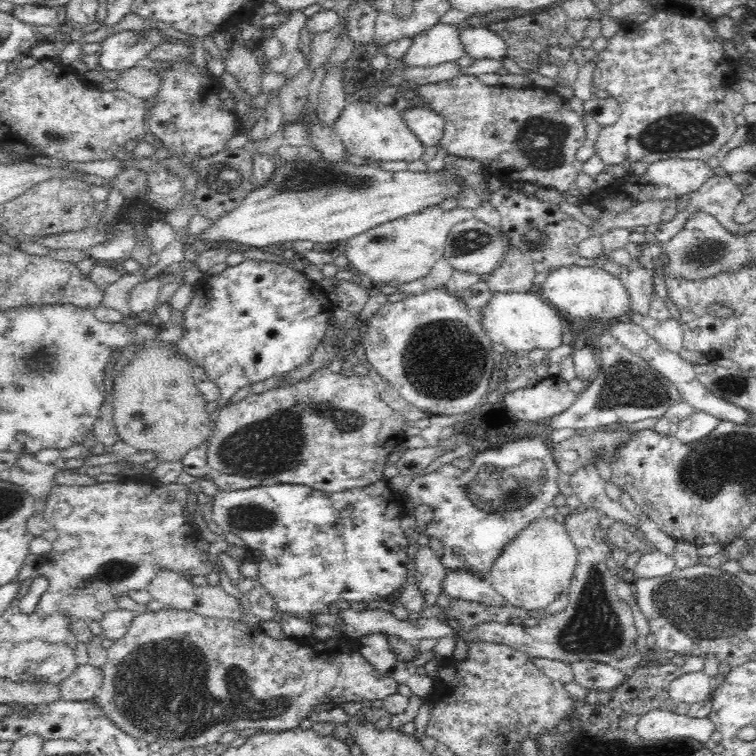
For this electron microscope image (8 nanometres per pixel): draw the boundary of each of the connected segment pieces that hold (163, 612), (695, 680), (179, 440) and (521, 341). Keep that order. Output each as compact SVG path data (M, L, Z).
M162 608L158 611L148 611L136 613L130 628L126 634L114 641L107 650L107 659L102 666L105 672L103 676L103 686L100 692L102 698L102 707L105 715L120 730L126 731L126 734L134 738L140 738L149 743L167 743L176 750L194 749L198 747L218 742L218 738L228 732L228 730L246 730L246 728L256 728L258 730L284 731L292 730L300 726L300 722L309 716L309 712L318 705L341 705L346 702L364 702L373 700L384 700L392 694L396 694L398 683L390 677L379 674L377 670L368 662L368 659L361 654L361 641L356 638L349 638L345 635L329 637L325 640L317 640L314 644L300 644L294 642L294 638L274 639L259 627L250 627L240 621L230 619L218 619L204 617L197 612L187 610L176 610L172 608Z
M704 671L684 674L667 686L668 699L673 703L694 704L709 698L713 679Z
M169 345L141 348L135 356L115 375L113 381L113 416L119 435L130 451L150 450L158 462L181 461L185 454L198 448L208 436L213 435L214 423L206 412L207 400L197 389L189 375L191 363L178 358L177 350Z
M538 291L531 293L492 293L490 302L482 308L478 319L482 323L487 336L494 343L503 345L511 354L520 351L534 350L552 351L563 344L562 320L558 312L546 303Z

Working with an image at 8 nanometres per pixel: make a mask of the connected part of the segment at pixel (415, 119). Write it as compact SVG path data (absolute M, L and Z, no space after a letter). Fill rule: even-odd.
M400 103L402 118L424 146L438 146L445 129L444 117L428 107L406 107Z

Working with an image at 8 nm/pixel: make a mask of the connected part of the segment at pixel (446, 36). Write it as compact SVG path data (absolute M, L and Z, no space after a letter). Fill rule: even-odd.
M438 23L413 38L401 61L405 66L433 67L455 62L466 55L460 42L462 28L453 24Z

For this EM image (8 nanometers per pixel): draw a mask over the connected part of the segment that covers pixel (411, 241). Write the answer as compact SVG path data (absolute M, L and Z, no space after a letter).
M440 206L425 208L416 214L402 216L349 238L344 246L345 254L354 273L364 274L380 285L389 282L404 284L430 274L434 263L443 256L445 240L450 229L459 222L473 217L473 210L455 207L445 211Z

